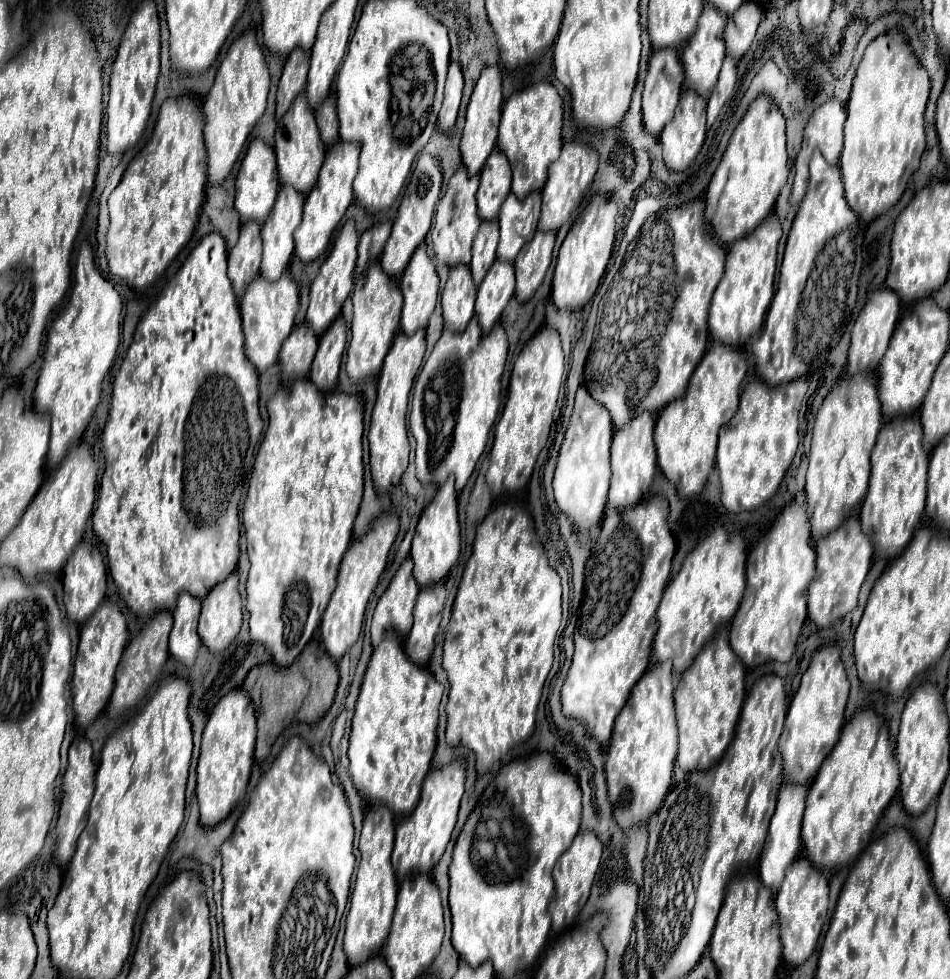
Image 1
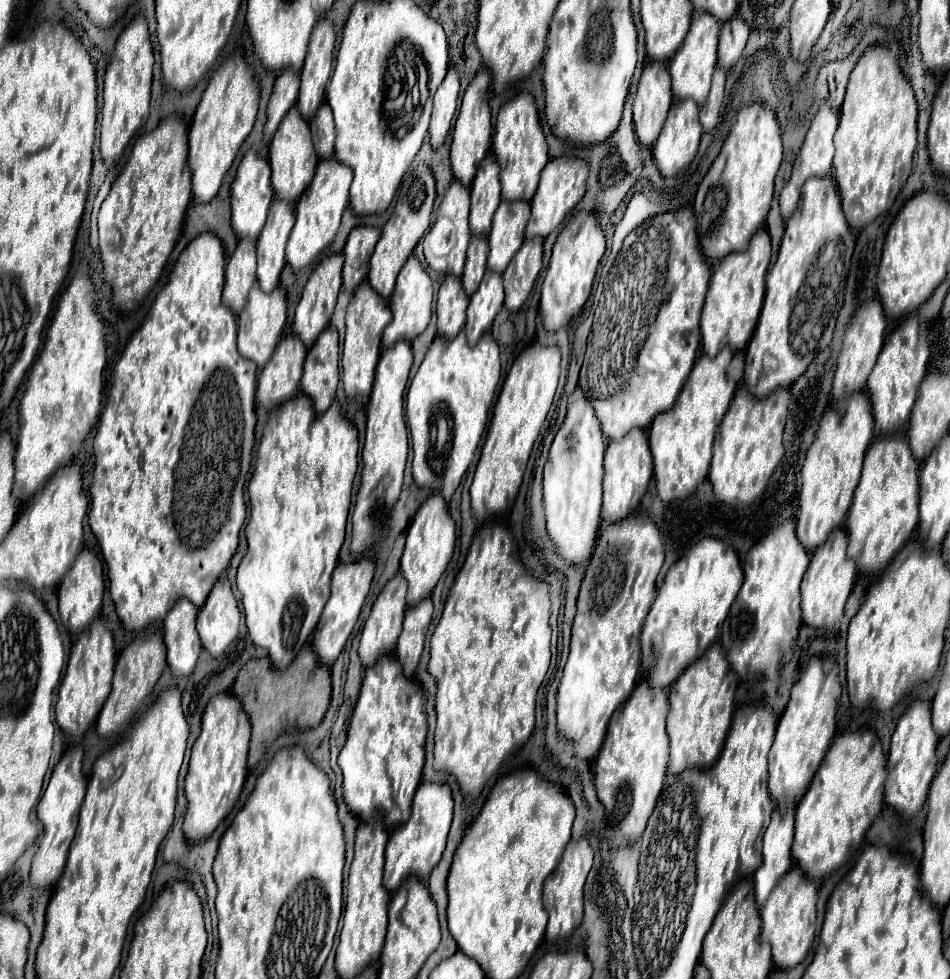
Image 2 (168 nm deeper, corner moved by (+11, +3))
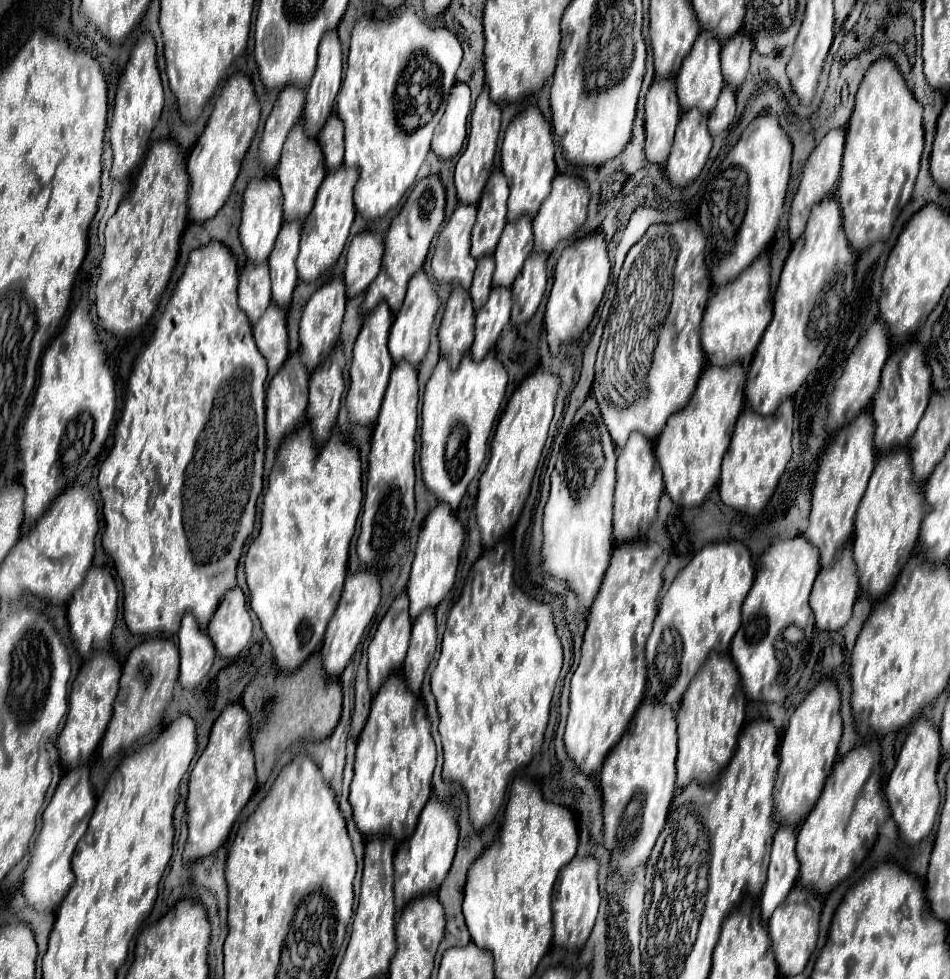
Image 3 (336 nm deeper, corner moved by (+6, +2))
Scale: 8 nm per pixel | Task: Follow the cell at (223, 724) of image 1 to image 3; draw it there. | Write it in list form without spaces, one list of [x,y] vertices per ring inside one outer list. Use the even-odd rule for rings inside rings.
[[[231,703],[223,709],[215,721],[209,745],[199,757],[197,765],[189,777],[189,797],[187,797],[187,825],[189,837],[183,853],[183,861],[199,861],[215,853],[229,837],[235,819],[251,799],[257,787],[253,749],[249,739],[249,713],[241,703]]]

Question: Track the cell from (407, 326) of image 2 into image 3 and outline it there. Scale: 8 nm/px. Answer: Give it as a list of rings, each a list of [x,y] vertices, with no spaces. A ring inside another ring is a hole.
[[[419,271],[417,275],[413,275],[413,279],[409,281],[409,289],[407,289],[407,297],[403,301],[401,311],[395,317],[395,323],[391,327],[391,335],[389,335],[389,351],[393,355],[393,361],[407,361],[413,367],[419,367],[419,363],[423,361],[427,349],[429,349],[429,337],[431,337],[431,327],[435,321],[435,313],[439,309],[439,297],[433,289],[433,283],[427,279],[425,271]]]

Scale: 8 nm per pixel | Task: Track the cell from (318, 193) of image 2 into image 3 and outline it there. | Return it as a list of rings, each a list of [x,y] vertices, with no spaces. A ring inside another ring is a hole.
[[[341,167],[337,171],[329,171],[325,181],[321,183],[315,207],[309,213],[301,231],[301,251],[297,257],[297,271],[301,281],[311,283],[319,279],[325,271],[335,267],[347,243],[351,223],[355,219],[355,205],[353,205],[355,183],[357,183],[357,171],[353,171],[353,167]]]

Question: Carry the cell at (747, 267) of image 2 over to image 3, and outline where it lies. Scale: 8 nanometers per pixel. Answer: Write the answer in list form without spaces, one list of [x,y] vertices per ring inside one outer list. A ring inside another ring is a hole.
[[[761,255],[749,271],[743,271],[733,283],[725,285],[723,289],[717,289],[717,293],[709,299],[709,307],[705,309],[705,319],[701,323],[701,347],[707,355],[707,361],[711,365],[731,365],[731,363],[741,363],[745,357],[751,357],[761,341],[761,335],[765,333],[769,319],[771,319],[771,287],[769,287],[769,257]]]

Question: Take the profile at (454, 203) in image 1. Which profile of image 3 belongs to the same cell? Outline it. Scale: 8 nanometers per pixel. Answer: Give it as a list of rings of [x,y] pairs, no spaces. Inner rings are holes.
[[[457,205],[453,217],[449,219],[449,223],[439,233],[437,245],[435,245],[435,253],[433,253],[433,261],[431,261],[433,277],[439,283],[457,283],[465,291],[471,287],[473,273],[475,273],[475,267],[477,267],[477,261],[469,253],[469,247],[471,247],[471,229],[473,229],[475,217],[477,217],[477,207],[475,205]]]

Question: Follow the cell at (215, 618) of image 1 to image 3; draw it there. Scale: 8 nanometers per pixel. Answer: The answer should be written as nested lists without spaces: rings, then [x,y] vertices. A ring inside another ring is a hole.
[[[235,587],[225,593],[207,627],[207,633],[221,657],[235,657],[249,643],[251,631],[253,621],[247,611],[245,595],[239,587]]]

